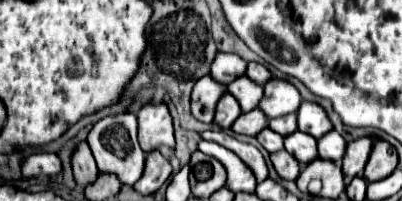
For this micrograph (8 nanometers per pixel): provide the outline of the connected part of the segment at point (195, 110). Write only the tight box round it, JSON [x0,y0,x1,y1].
[192,74,226,124]

